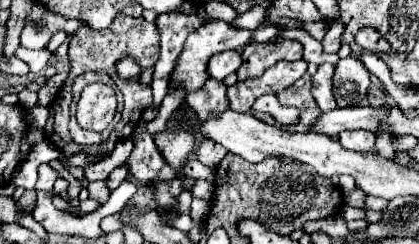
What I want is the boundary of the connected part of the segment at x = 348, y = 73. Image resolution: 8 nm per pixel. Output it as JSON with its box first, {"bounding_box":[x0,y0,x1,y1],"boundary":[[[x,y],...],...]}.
{"bounding_box":[333,57,371,107],"boundary":[[[353,57],[339,59],[333,75],[333,95],[339,107],[359,105],[369,91],[371,79],[367,67]]]}

